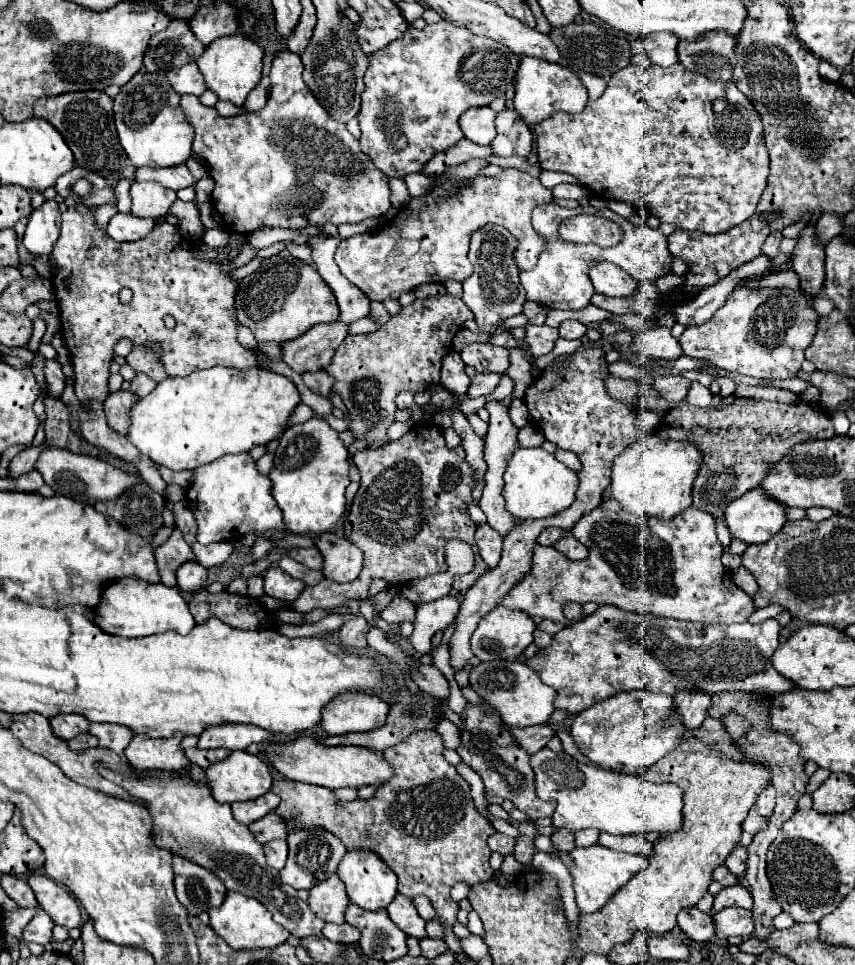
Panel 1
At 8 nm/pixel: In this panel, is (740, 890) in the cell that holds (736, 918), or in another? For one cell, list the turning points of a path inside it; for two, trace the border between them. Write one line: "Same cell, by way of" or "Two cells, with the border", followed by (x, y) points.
Two cells, with the border (713, 916), (716, 916), (718, 913), (720, 913), (720, 911), (723, 911), (728, 907), (751, 908)

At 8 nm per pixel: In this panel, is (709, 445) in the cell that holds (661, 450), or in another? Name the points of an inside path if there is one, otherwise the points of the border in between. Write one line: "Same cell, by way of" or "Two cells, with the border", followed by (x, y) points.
Two cells, with the border (656, 433), (658, 437), (665, 440), (680, 440), (691, 443), (702, 452), (702, 464), (692, 487), (693, 506)

